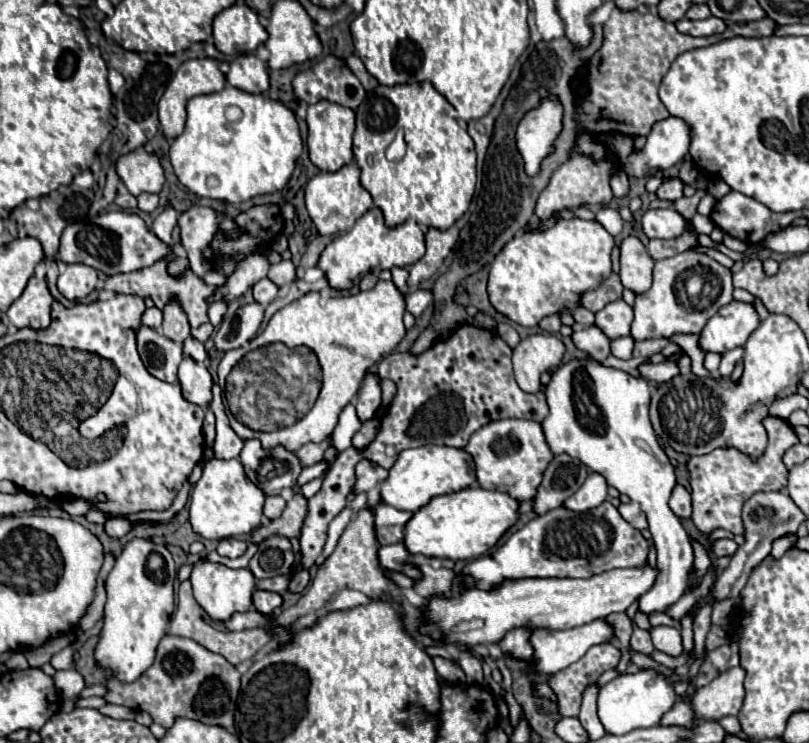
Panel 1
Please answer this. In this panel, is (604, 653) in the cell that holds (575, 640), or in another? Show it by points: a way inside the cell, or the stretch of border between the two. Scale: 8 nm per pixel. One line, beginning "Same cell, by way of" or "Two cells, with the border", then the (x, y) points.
Two cells, with the border (549, 678), (581, 660), (589, 651), (589, 648), (599, 644), (615, 644)

